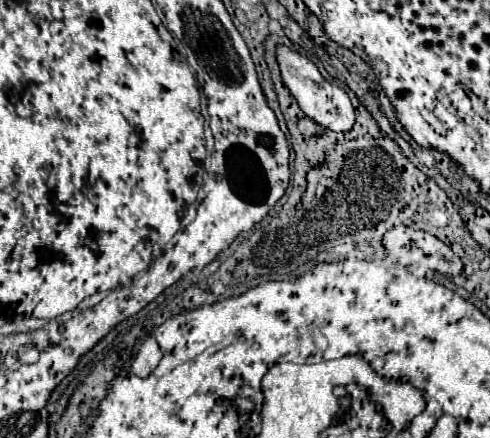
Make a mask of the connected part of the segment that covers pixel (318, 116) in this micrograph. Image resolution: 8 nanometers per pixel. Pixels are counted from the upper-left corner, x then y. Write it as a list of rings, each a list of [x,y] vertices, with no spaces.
[[[280,46],[278,48],[278,64],[282,70],[284,84],[290,88],[292,96],[296,98],[298,106],[302,108],[302,112],[306,116],[310,116],[314,122],[318,122],[320,126],[334,130],[334,132],[346,132],[354,126],[354,108],[350,104],[348,94],[340,86],[326,82],[314,62],[310,62],[306,56],[298,54],[296,50],[292,50],[288,46]]]

